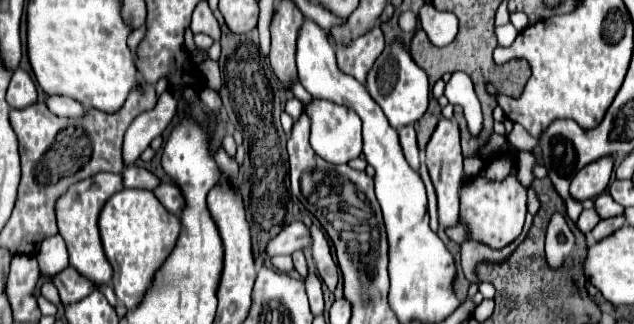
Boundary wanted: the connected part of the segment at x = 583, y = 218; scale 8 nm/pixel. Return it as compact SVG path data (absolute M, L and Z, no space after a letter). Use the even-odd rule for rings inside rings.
M582 210L582 214L580 214L580 218L576 220L576 226L578 226L578 230L580 232L584 232L584 234L588 234L596 224L598 224L598 214L596 214L596 210Z

